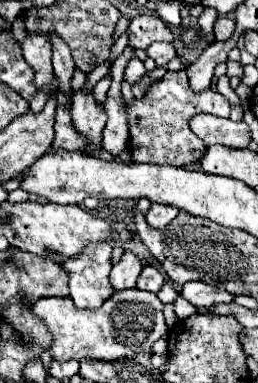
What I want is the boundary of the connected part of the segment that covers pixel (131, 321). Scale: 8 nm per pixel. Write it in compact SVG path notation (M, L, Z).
M125 289L117 291L111 299L107 299L95 311L83 311L73 305L69 297L43 297L33 305L33 313L39 315L53 333L53 345L49 349L51 357L57 361L69 359L133 359L133 355L153 353L151 347L155 341L169 333L165 317L163 317L163 303L157 299L155 293L141 291L141 289Z

